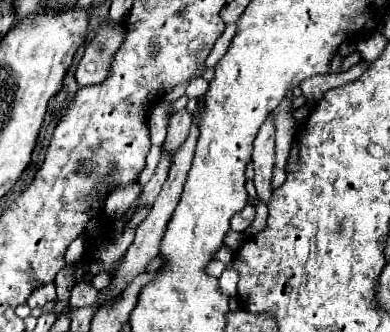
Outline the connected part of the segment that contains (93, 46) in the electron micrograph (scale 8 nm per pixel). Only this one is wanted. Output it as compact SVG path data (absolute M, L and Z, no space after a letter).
M101 22L91 42L85 46L83 58L75 70L79 86L91 86L107 80L111 62L125 40L125 26L121 22Z

